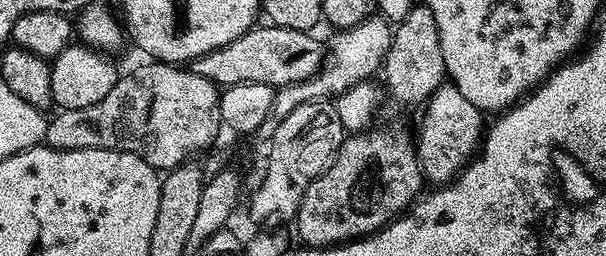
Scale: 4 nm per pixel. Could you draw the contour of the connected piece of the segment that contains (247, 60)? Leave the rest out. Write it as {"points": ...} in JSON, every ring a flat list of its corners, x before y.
{"points":[[256,25,237,37,237,41,191,60,190,71,223,89,239,83,260,83,278,89,318,74,324,64,325,47,314,39,314,34,274,25,266,26]]}

